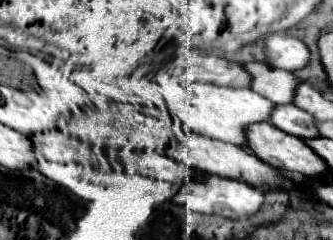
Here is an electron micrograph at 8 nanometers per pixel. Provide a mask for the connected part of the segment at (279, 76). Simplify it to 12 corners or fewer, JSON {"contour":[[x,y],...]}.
{"contour":[[246,63],[252,87],[278,105],[294,101],[302,83],[268,63]]}

